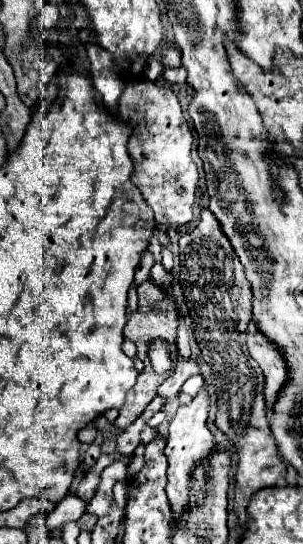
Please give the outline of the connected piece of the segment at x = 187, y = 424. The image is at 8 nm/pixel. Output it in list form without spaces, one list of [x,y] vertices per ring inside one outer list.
[[[203,386],[189,404],[179,406],[179,410],[175,412],[171,426],[169,426],[169,436],[167,436],[167,446],[165,446],[165,456],[169,462],[169,468],[167,468],[169,482],[167,482],[165,490],[167,490],[167,498],[171,502],[171,508],[177,516],[181,516],[187,506],[189,486],[193,482],[191,480],[193,468],[199,462],[203,462],[215,446],[215,438],[207,426],[207,412],[209,412],[209,392],[207,392],[207,386]]]

